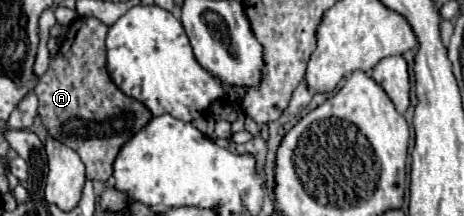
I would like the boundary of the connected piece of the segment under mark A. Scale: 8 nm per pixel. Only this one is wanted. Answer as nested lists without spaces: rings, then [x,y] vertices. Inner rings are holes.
[[[78,17],[68,33],[64,35],[62,47],[60,51],[52,57],[48,71],[38,79],[34,93],[38,95],[40,107],[40,119],[46,125],[48,133],[58,139],[60,143],[72,147],[82,163],[86,165],[86,179],[90,181],[100,181],[100,183],[108,183],[108,179],[112,177],[112,163],[120,151],[120,147],[130,141],[150,119],[152,113],[136,99],[124,95],[110,79],[108,71],[106,71],[106,47],[104,47],[104,39],[106,39],[108,27],[96,19],[96,17]]]

